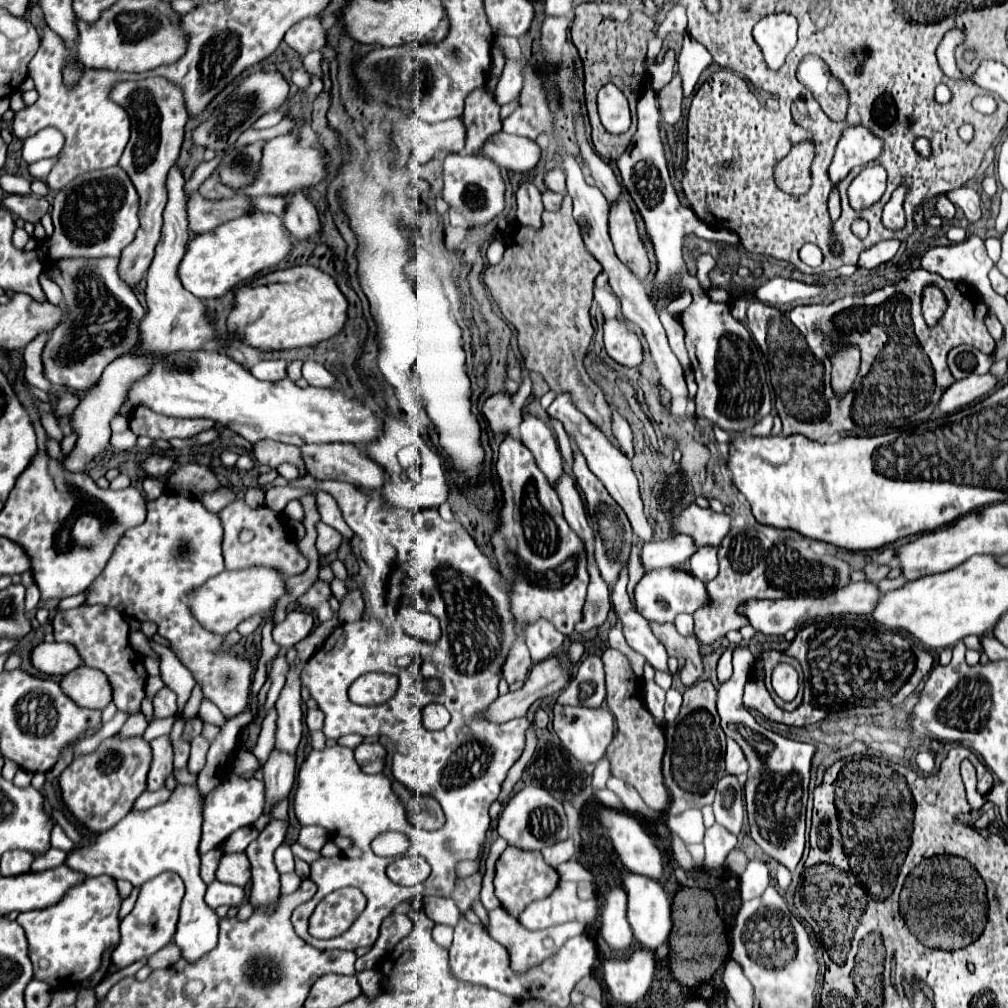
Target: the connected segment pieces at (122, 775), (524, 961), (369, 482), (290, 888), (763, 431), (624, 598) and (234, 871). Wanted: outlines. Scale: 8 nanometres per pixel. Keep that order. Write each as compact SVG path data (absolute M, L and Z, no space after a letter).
M143 736L105 738L91 754L77 756L59 776L61 798L73 818L93 834L113 828L135 804L141 792L147 790L147 772L151 768L151 748Z
M495 908L489 912L489 928L487 932L491 934L491 938L495 938L499 944L503 944L507 948L511 966L515 972L525 972L527 968L543 962L545 958L549 958L551 954L555 954L563 942L567 942L569 938L577 936L583 932L583 924L581 922L565 922L561 926L553 926L547 930L539 930L539 932L529 932L525 930L513 916L509 916L509 912L505 912L505 908Z
M303 444L301 458L307 466L307 472L319 480L331 478L331 480L349 482L353 486L361 486L367 490L377 490L385 480L385 472L373 460L363 456L363 450L355 444Z
M295 872L283 874L281 876L281 894L293 894L299 888L299 884L301 884L301 878Z
M767 416L767 418L763 418L759 424L755 424L751 428L751 434L753 436L769 436L771 434L771 426L773 426L773 416Z
M621 568L617 582L611 586L613 612L615 612L617 620L623 624L625 640L635 652L643 654L655 670L667 672L667 658L669 658L667 650L651 632L649 622L635 610L629 594L627 594L627 582L629 582L627 568Z
M233 852L233 854L223 854L219 868L217 868L217 880L235 884L235 886L245 886L251 880L251 866L247 860L245 852Z

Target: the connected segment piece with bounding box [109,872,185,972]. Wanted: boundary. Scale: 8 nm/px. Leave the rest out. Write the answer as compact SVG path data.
M163 872L141 886L135 908L121 922L121 942L111 954L113 968L109 968L109 972L117 972L119 968L129 966L143 956L153 956L157 950L161 950L173 940L183 894L185 894L183 880L173 872Z

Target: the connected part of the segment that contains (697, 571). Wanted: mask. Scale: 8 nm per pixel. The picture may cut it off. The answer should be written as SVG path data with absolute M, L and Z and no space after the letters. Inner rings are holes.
M701 546L693 556L691 556L691 572L703 580L709 582L717 576L717 548L713 546Z

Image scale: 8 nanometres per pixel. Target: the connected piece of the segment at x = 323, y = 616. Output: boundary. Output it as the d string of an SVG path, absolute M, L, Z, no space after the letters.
M317 578L317 580L311 584L311 588L309 588L303 596L299 596L299 598L295 600L295 604L301 606L301 608L315 610L317 616L319 616L319 620L321 620L321 622L327 622L327 620L333 618L333 612L331 612L329 602L327 602L329 596L331 596L329 584Z

